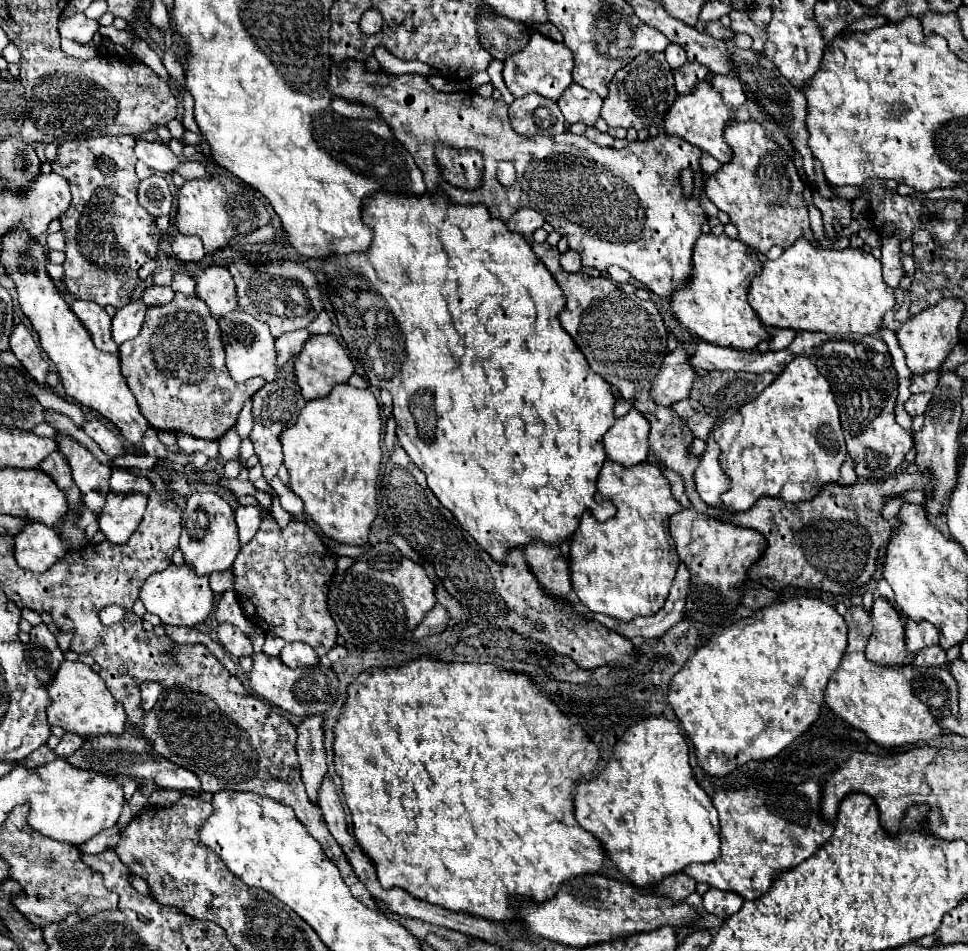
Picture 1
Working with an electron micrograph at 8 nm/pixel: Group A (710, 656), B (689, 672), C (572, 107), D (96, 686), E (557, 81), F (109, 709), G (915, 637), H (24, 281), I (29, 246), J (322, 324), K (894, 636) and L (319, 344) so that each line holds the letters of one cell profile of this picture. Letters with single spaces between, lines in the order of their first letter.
A B
C
D F
E
G
H I
J
K
L

